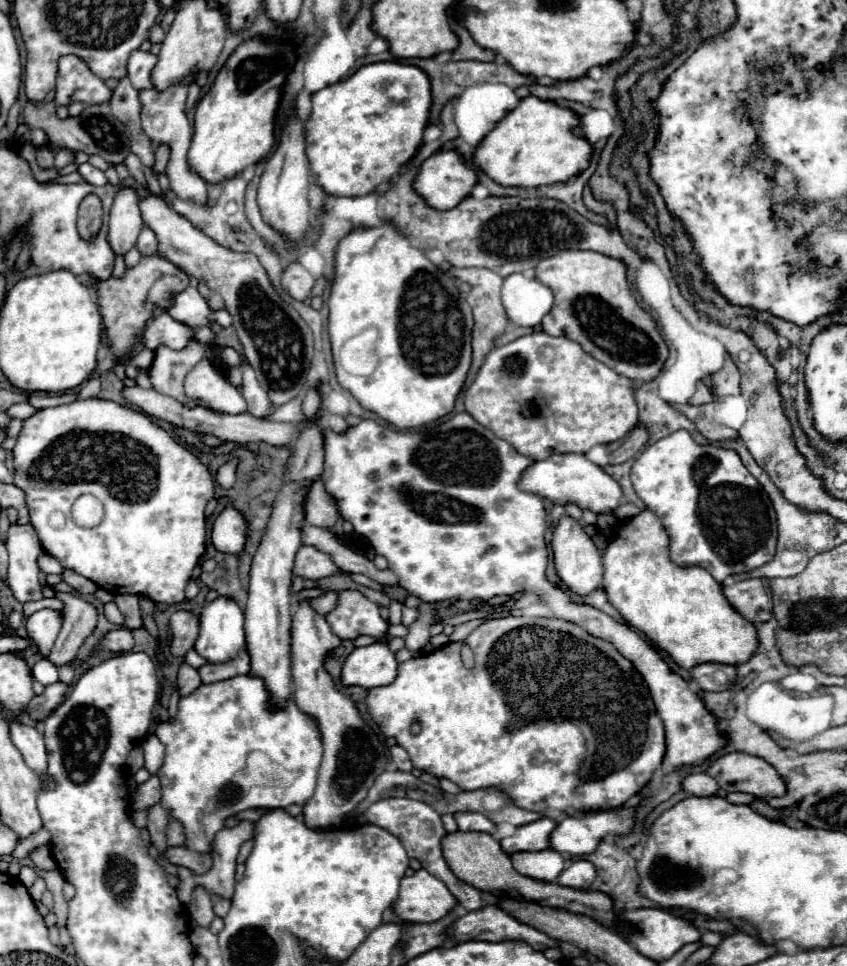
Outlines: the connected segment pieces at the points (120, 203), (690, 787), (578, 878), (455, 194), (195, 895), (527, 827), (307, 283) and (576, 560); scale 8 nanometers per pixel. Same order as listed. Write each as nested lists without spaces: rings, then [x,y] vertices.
[[[120,186],[112,210],[110,210],[110,230],[108,242],[116,254],[126,254],[138,240],[142,230],[142,212],[140,212],[140,196],[136,188]]]
[[[688,774],[682,782],[684,790],[694,794],[694,796],[714,796],[718,792],[718,784],[716,780],[712,780],[712,776],[708,774]]]
[[[574,860],[560,876],[558,876],[558,884],[560,886],[570,886],[570,888],[578,888],[578,890],[586,890],[590,888],[590,884],[594,882],[596,876],[596,868],[592,862],[588,860]]]
[[[440,150],[440,152],[432,154],[420,166],[420,172],[418,172],[418,178],[414,182],[414,188],[426,200],[428,206],[432,206],[436,210],[450,210],[456,204],[460,204],[460,200],[464,200],[472,192],[476,182],[478,182],[476,172],[462,162],[462,156],[460,156],[458,150]]]
[[[196,886],[196,890],[192,892],[188,912],[198,926],[202,926],[202,928],[210,926],[214,912],[212,912],[212,904],[210,904],[210,894],[206,894],[206,890],[202,886]]]
[[[548,816],[538,818],[536,822],[518,826],[512,836],[500,840],[502,850],[506,854],[514,854],[514,852],[520,852],[520,850],[534,852],[534,850],[550,848],[550,834],[552,834],[554,828],[556,828],[556,820],[552,820]]]
[[[290,262],[282,274],[284,290],[296,300],[306,300],[314,284],[316,284],[316,278],[306,268],[302,268],[298,262]]]
[[[562,516],[554,528],[554,538],[552,538],[552,550],[554,550],[554,564],[558,570],[560,580],[580,596],[586,596],[594,592],[596,588],[602,586],[602,576],[604,576],[604,564],[602,564],[602,554],[598,552],[596,544],[592,538],[584,532],[584,528],[578,524],[578,520],[570,516]]]

